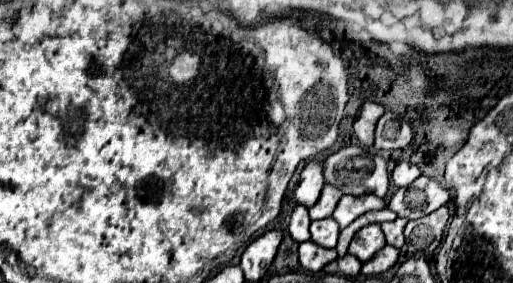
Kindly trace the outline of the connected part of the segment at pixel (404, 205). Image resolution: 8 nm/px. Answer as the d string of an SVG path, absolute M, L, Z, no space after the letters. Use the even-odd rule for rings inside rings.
M420 176L410 186L398 188L388 202L388 208L396 212L400 218L422 218L436 208L448 204L450 192L442 188L436 180Z

